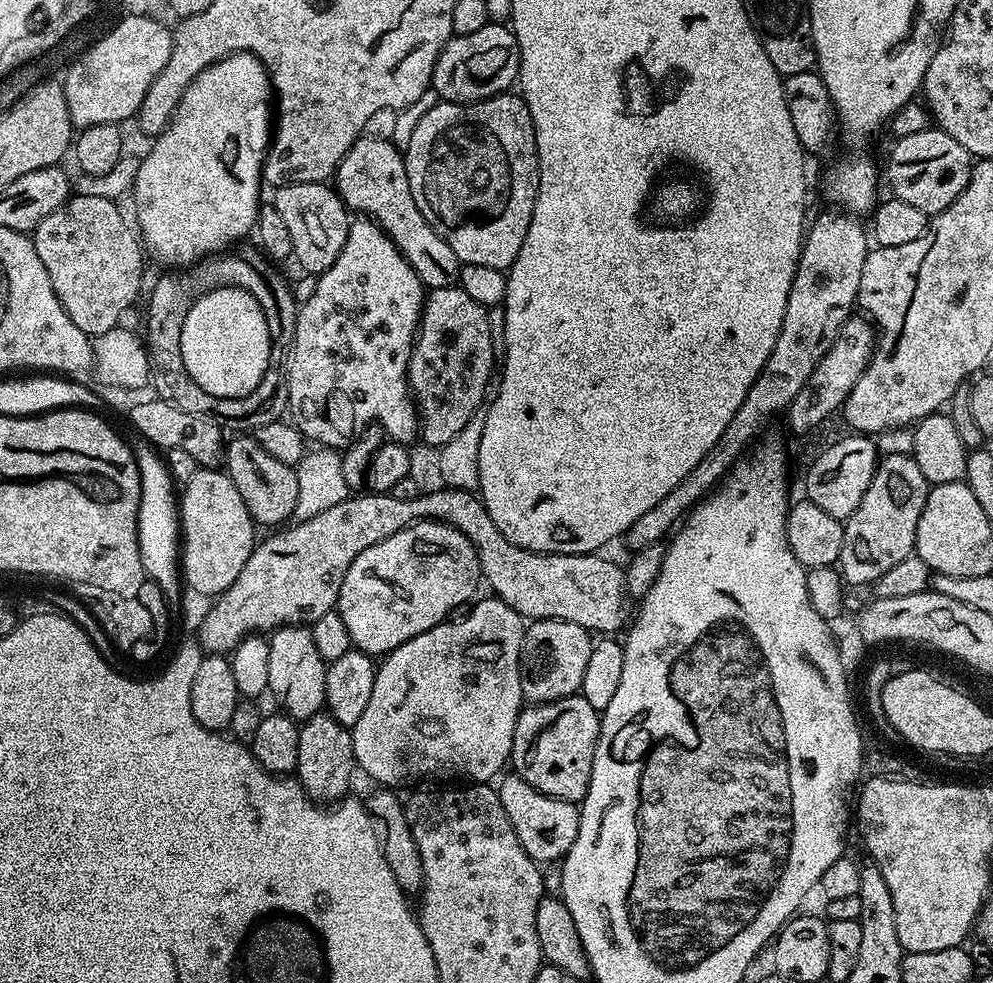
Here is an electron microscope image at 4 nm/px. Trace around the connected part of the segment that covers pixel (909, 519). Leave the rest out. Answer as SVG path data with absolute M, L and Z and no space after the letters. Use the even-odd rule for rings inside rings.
M896 452L879 461L876 473L858 502L858 510L843 521L842 554L838 561L838 571L844 578L845 585L875 585L886 570L891 570L902 558L913 555L916 547L918 518L926 506L929 483L918 470L918 462L911 455Z

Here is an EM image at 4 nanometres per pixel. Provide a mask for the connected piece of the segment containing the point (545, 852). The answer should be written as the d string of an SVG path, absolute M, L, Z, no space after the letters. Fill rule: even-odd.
M508 775L499 781L498 791L502 810L506 810L506 818L510 818L510 826L514 826L514 834L518 834L522 850L526 850L526 854L530 854L530 858L537 862L563 861L568 855L570 846L574 846L578 838L579 807L573 801L559 800L534 790L534 786L530 786L530 782L526 782L521 776Z

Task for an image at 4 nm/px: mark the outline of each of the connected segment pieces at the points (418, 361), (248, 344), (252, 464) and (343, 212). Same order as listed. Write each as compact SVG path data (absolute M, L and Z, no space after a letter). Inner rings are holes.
M459 286L434 288L425 295L424 311L420 313L420 326L416 342L412 345L408 363L408 386L414 397L416 414L420 417L419 439L433 444L436 450L444 447L470 418L481 411L486 394L486 382L494 374L492 343L488 309L474 302Z
M218 287L199 296L182 326L182 362L206 390L218 398L242 398L262 382L272 363L272 339L265 309L246 290Z
M252 434L233 435L227 441L222 460L223 463L228 463L228 476L234 482L234 486L238 486L238 494L242 494L242 502L246 502L246 510L250 510L257 525L280 526L293 519L292 511L298 502L298 478L293 465L278 462L278 458L266 454L266 450L258 446L256 437Z
M287 184L275 189L274 207L290 229L292 256L302 262L309 274L319 274L334 266L334 258L346 246L350 213L335 187L323 184Z

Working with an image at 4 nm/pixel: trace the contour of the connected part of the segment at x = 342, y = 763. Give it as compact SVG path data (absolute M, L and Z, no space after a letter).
M321 710L316 715L300 724L298 738L298 762L295 775L304 787L308 799L317 802L335 802L349 795L348 787L352 784L352 772L356 768L352 733L343 728L327 711Z

